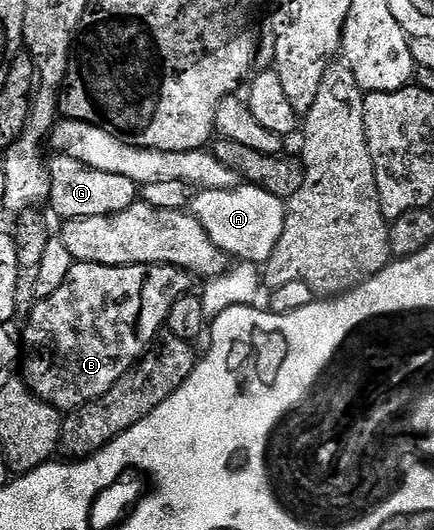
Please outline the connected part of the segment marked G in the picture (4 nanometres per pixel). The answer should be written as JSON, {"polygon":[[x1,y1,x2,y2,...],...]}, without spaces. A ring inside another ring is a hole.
{"polygon":[[61,153,49,160,50,197,48,207,56,214,62,215,63,220,83,219,97,215,115,215,128,210,134,203,139,202,140,187,128,177,120,177,116,173,104,173,76,161,71,155]]}

